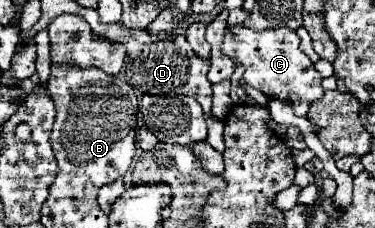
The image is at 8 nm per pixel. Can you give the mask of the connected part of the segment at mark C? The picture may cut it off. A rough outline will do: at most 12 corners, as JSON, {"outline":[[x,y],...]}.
{"outline":[[228,26],[224,54],[268,98],[316,102],[320,74],[282,26]]}

